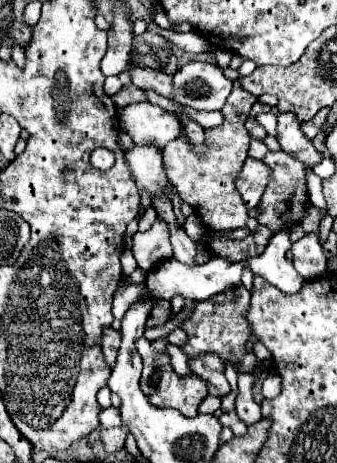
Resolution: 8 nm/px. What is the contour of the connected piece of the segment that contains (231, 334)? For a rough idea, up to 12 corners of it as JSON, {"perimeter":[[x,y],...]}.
{"perimeter":[[233,287],[195,301],[181,323],[187,359],[215,353],[239,373],[247,351],[251,293]]}

